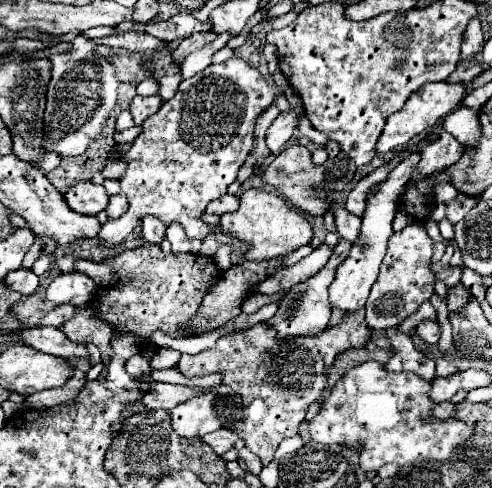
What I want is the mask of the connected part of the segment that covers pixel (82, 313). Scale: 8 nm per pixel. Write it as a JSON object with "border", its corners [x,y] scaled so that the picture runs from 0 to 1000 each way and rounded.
{"border":[[[179,625],[159,629],[146,658],[138,658],[138,662],[130,662],[130,670],[122,670],[142,699],[150,699],[150,703],[191,703],[203,715],[211,746],[211,754],[197,775],[203,783],[213,779],[220,748],[228,740],[228,703],[224,703],[224,695],[228,695],[224,678],[228,674],[220,674],[220,670],[224,666],[211,662],[207,654],[199,654],[183,637]]]}

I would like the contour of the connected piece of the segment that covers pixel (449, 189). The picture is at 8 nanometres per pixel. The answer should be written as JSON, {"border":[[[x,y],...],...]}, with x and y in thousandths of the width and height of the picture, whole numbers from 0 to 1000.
{"border":[[[894,375],[890,383],[882,383],[882,395],[886,395],[886,412],[894,412],[894,416],[911,416],[931,404],[931,391],[915,375]]]}

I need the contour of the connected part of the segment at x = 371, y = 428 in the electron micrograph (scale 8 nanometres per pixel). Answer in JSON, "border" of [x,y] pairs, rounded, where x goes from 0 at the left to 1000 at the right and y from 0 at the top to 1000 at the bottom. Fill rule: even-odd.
{"border":[[[744,740],[736,748],[724,748],[707,756],[695,768],[695,777],[675,793],[675,801],[663,809],[654,826],[654,838],[630,863],[634,904],[654,912],[699,912],[728,920],[732,957],[740,965],[768,965],[776,953],[789,949],[821,957],[854,945],[890,945],[890,949],[915,945],[923,920],[935,908],[947,908],[947,900],[959,891],[959,875],[935,859],[886,859],[878,850],[882,826],[870,809],[874,797],[878,785],[854,777],[850,768],[837,768],[837,760],[797,764],[785,760],[785,752],[768,740]]]}

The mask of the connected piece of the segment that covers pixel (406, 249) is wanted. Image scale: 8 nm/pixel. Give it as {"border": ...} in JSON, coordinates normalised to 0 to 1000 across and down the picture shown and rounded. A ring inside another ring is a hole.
{"border":[[[829,457],[817,473],[789,490],[789,514],[776,535],[772,564],[744,617],[744,662],[752,674],[785,678],[793,670],[809,670],[821,654],[850,637],[854,621],[874,617],[886,580],[886,559],[878,555],[882,502],[886,498],[870,486],[854,457]]]}

